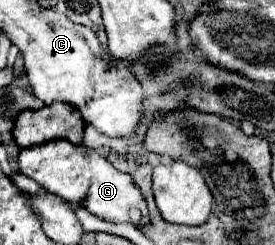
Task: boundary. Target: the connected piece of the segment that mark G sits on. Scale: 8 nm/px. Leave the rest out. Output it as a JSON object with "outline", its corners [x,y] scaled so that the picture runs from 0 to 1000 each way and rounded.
{"outline":[[[193,571],[193,580],[135,588],[113,604],[76,604],[69,612],[69,702],[120,727],[171,784],[258,833],[295,833],[338,882],[382,906],[411,906],[411,914],[476,906],[469,865],[476,849],[498,849],[513,865],[505,922],[542,922],[535,824],[505,759],[484,743],[484,718],[433,702],[396,653],[382,653],[353,620],[295,620],[295,596],[251,588],[236,571]]]}

